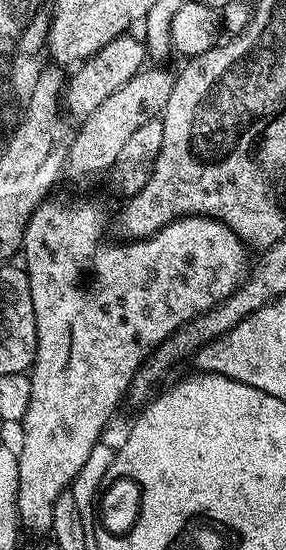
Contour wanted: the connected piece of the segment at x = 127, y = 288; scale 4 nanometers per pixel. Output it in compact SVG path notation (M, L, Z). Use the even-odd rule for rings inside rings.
M47 199L38 206L38 210L30 216L26 225L26 234L22 240L21 256L26 256L24 268L28 275L28 283L32 291L32 305L36 315L38 327L38 351L28 376L32 383L32 399L29 409L22 417L22 446L17 446L18 470L20 471L20 483L18 484L18 520L23 530L31 529L34 533L50 533L52 527L52 511L56 507L56 499L60 499L62 493L71 488L77 473L88 460L88 455L103 440L102 432L110 421L110 416L118 409L118 404L130 392L130 384L134 373L150 358L160 347L160 343L167 341L174 332L183 325L187 325L200 314L215 309L222 301L226 301L242 286L243 281L250 276L252 264L251 254L248 252L246 242L240 240L229 227L222 221L211 217L182 217L179 221L173 221L165 225L159 233L153 233L150 237L141 239L123 240L123 245L118 241L106 241L106 213L94 201L54 201Z

